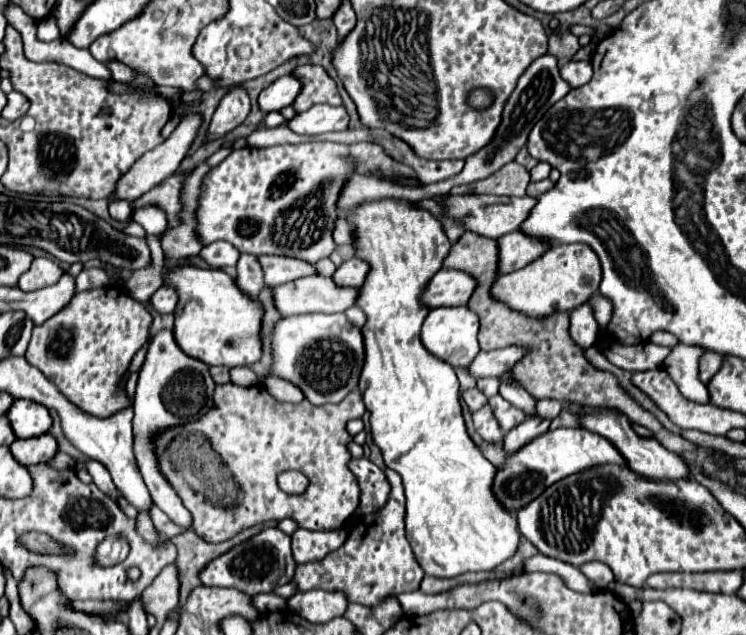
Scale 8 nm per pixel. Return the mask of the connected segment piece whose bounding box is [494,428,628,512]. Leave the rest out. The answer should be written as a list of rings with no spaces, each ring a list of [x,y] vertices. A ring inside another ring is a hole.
[[[556,428],[548,430],[546,434],[534,438],[528,442],[528,446],[520,448],[516,454],[508,456],[502,470],[498,470],[494,480],[494,494],[496,498],[508,508],[518,510],[536,496],[540,496],[548,486],[554,482],[578,474],[582,470],[602,466],[602,464],[622,464],[628,466],[626,458],[618,452],[616,446],[610,446],[610,440],[606,440],[600,434],[594,434],[586,428]]]

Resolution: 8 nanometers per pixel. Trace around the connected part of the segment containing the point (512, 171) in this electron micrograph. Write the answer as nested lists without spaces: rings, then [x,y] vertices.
[[[516,160],[502,166],[498,172],[486,180],[474,182],[472,190],[476,194],[496,194],[496,196],[526,196],[526,186],[530,182],[528,170]]]

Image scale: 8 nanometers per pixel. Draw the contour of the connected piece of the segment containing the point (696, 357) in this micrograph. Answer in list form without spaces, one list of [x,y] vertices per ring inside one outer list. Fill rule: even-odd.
[[[676,344],[664,360],[664,370],[676,382],[685,398],[698,404],[709,402],[707,387],[699,379],[699,362],[704,350],[698,346]]]

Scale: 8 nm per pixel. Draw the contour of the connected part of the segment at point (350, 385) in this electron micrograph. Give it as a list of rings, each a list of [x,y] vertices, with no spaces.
[[[300,314],[276,322],[272,332],[272,366],[266,376],[292,382],[312,404],[336,404],[358,386],[362,360],[362,334],[344,314]]]

